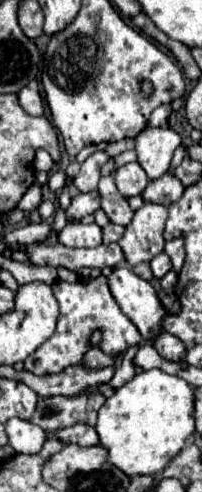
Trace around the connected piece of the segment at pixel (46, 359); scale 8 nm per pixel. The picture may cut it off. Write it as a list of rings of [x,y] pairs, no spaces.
[[[101,275],[97,279],[89,281],[77,281],[77,283],[65,283],[57,281],[53,283],[53,295],[59,303],[59,321],[57,321],[57,331],[35,351],[25,359],[25,369],[35,373],[35,375],[49,375],[49,373],[59,373],[67,365],[83,363],[83,353],[89,347],[89,335],[99,329],[103,333],[101,349],[115,357],[119,351],[125,351],[127,347],[141,343],[141,333],[133,325],[133,321],[119,309],[115,303],[113,295],[109,293],[107,279]]]

